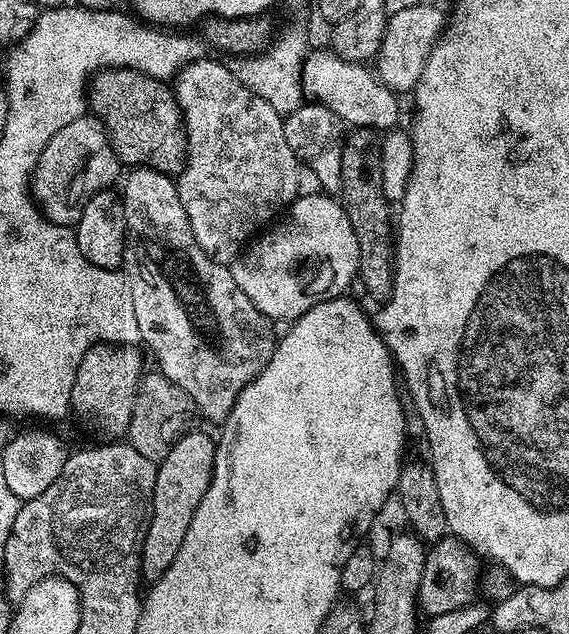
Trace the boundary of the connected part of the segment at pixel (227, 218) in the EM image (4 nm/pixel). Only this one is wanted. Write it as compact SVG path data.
M210 57L201 58L197 60L196 63L190 63L190 65L183 68L183 70L175 76L173 80L173 90L175 92L175 99L179 102L179 109L183 113L183 126L187 132L187 162L184 163L182 172L177 179L181 205L185 205L185 213L187 214L189 225L193 229L193 237L196 245L198 245L209 258L215 260L216 263L227 265L239 258L241 252L244 250L245 244L252 236L262 232L280 212L290 207L291 204L295 202L299 195L297 173L301 163L300 160L295 158L293 149L289 149L289 141L285 141L285 129L283 128L284 116L280 115L277 109L273 109L273 105L269 105L269 101L257 97L257 93L253 93L249 90L245 84L238 79L234 70L232 70L228 64L226 67L225 64L218 63L217 60L210 59Z

